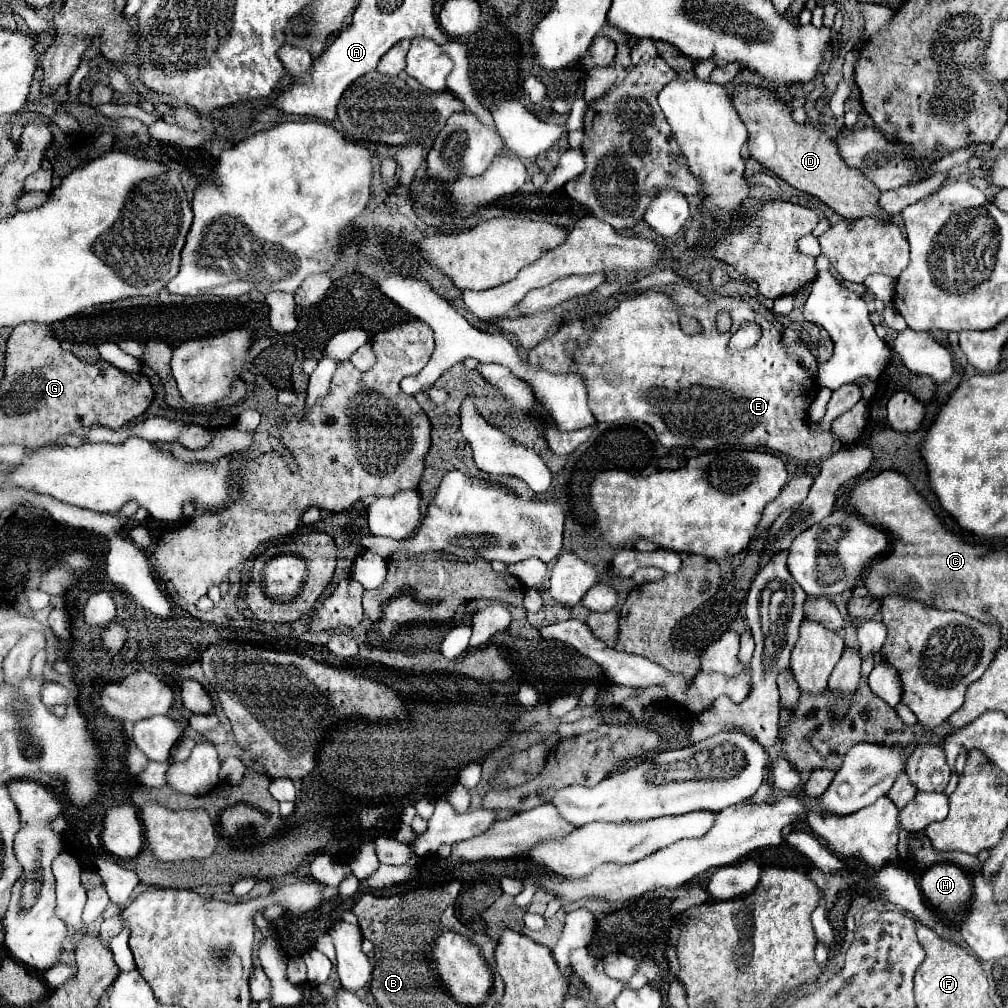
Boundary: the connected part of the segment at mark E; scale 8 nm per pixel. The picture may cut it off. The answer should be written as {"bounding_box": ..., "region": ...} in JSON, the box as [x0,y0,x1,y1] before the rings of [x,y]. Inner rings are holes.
{"bounding_box":[527,291,831,461],"region":[[[645,291],[635,299],[621,301],[611,313],[599,317],[599,327],[589,341],[585,341],[573,357],[565,351],[567,339],[579,339],[583,335],[583,323],[571,321],[559,327],[559,331],[541,341],[537,347],[529,351],[527,361],[539,365],[551,373],[557,371],[577,371],[587,381],[591,413],[597,421],[617,421],[617,419],[633,419],[651,425],[657,433],[657,439],[663,447],[693,447],[699,451],[709,451],[713,445],[735,443],[735,445],[761,445],[773,451],[781,451],[789,457],[809,461],[809,459],[823,459],[831,455],[831,431],[815,433],[817,423],[809,421],[809,407],[817,397],[817,385],[813,375],[795,361],[785,345],[779,345],[779,329],[769,323],[765,317],[755,313],[741,297],[719,297],[709,305],[683,307],[683,313],[697,319],[703,327],[701,333],[687,335],[679,327],[679,313],[681,307],[673,305],[665,293],[659,291]],[[721,307],[729,307],[733,323],[755,321],[761,325],[763,335],[751,349],[743,349],[737,353],[729,351],[729,339],[735,331],[729,329],[725,333],[717,331],[715,315]]]}

